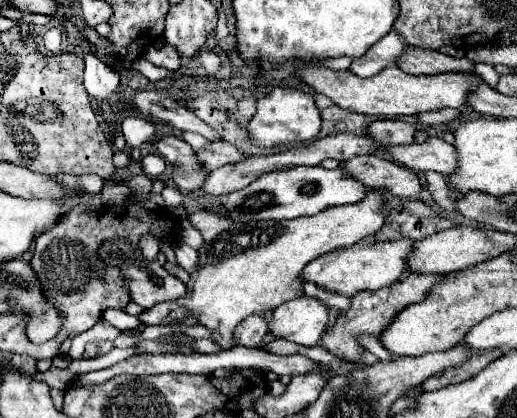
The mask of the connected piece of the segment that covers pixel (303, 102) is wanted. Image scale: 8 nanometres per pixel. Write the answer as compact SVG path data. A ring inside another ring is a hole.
M274 87L270 95L258 101L258 111L248 123L248 137L256 147L276 147L276 145L286 145L286 143L308 143L316 139L322 119L320 111L314 103L312 95L306 95L304 91L298 89L288 89L288 87Z

